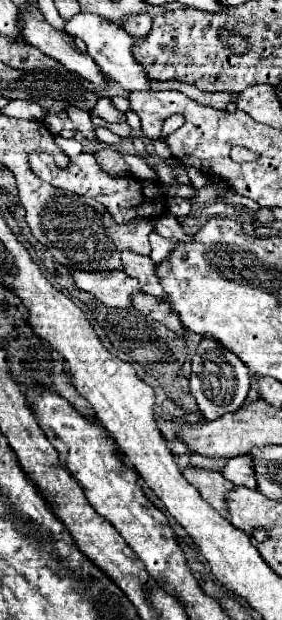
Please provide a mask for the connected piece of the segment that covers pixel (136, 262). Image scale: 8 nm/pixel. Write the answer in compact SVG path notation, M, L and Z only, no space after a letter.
M123 253L123 265L125 265L125 273L129 277L139 279L139 285L143 289L143 293L155 295L155 297L163 297L163 287L159 285L159 277L155 273L155 263L151 261L151 257L143 257L137 253Z

